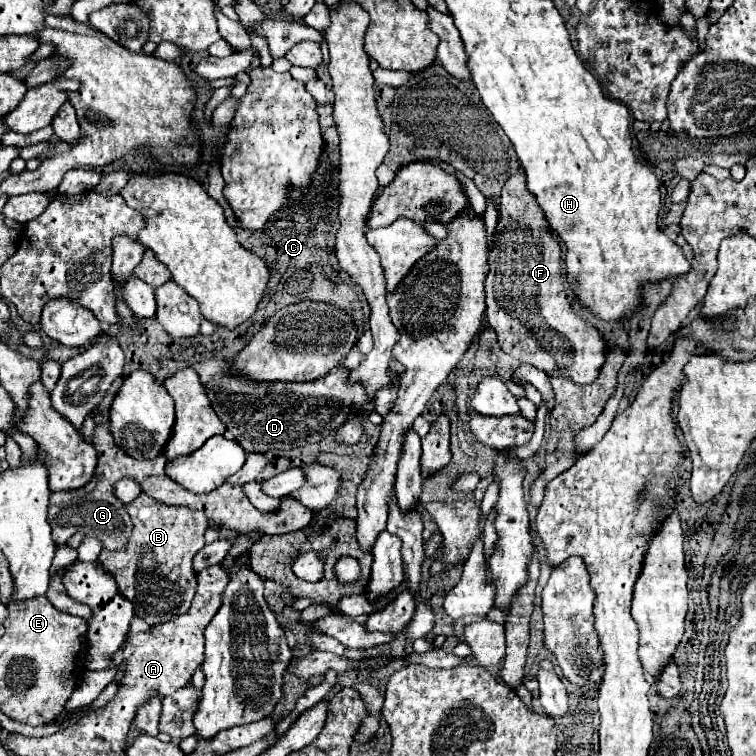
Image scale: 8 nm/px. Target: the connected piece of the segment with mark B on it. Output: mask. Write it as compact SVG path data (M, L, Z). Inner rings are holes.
M145 492L125 510L133 520L131 538L123 550L103 550L99 562L115 578L119 594L135 606L135 616L155 626L187 612L191 606L197 586L193 556L205 546L203 534L207 530L207 518L189 508L157 502Z

